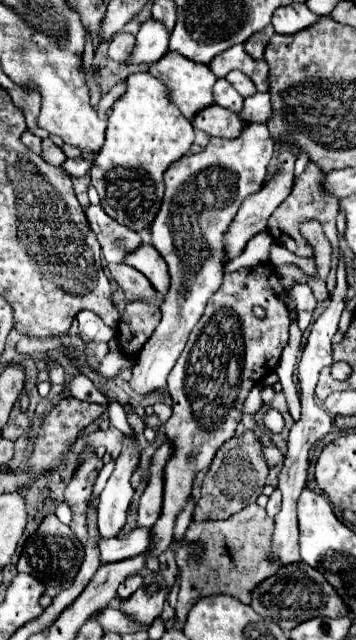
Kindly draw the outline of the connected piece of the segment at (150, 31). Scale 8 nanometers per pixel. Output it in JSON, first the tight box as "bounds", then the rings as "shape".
{"bounds":[127,20,169,64],"shape":[[[147,20],[141,24],[141,30],[137,34],[137,44],[131,52],[131,60],[127,64],[153,64],[155,60],[161,60],[169,46],[169,32],[163,24],[157,20]]]}

